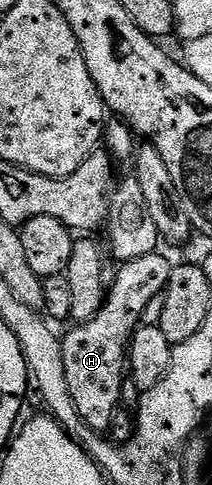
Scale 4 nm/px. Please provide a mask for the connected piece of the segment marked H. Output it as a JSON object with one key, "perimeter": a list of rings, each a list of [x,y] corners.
{"perimeter":[[[161,252],[152,255],[140,255],[140,259],[132,259],[131,261],[123,261],[117,266],[118,274],[109,282],[106,290],[106,299],[102,306],[98,309],[98,314],[91,321],[83,321],[75,324],[74,329],[70,329],[66,333],[66,338],[61,338],[60,355],[64,359],[64,379],[68,379],[68,391],[72,395],[72,403],[76,407],[76,411],[80,415],[80,419],[84,419],[84,423],[88,423],[88,427],[92,427],[98,434],[105,434],[106,428],[114,421],[114,416],[118,413],[118,404],[122,401],[122,380],[125,382],[128,377],[128,350],[130,341],[134,337],[134,332],[138,326],[143,324],[146,308],[150,304],[157,302],[162,294],[166,291],[168,283],[168,275],[172,268],[172,261],[162,257]]]}

